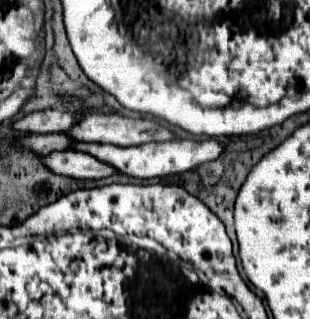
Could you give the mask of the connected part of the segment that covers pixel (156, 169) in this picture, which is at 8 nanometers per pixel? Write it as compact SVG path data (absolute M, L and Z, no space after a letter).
M215 138L211 140L203 140L203 142L195 142L195 140L171 140L171 142L147 142L143 146L113 146L113 144L99 144L99 142L77 142L73 144L71 150L81 150L81 152L89 152L93 156L99 156L99 160L105 160L107 164L113 164L121 174L129 174L135 178L163 178L163 176L171 176L171 174L181 174L181 172L189 172L205 162L217 160L225 146L221 142L217 142Z

